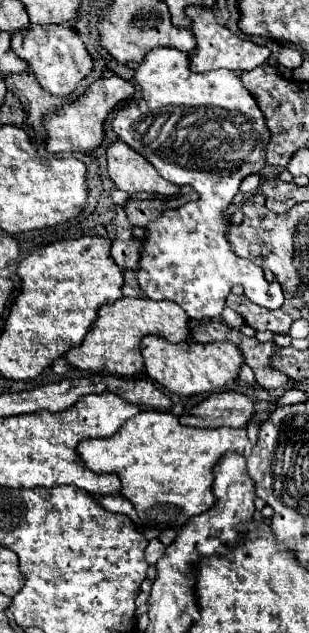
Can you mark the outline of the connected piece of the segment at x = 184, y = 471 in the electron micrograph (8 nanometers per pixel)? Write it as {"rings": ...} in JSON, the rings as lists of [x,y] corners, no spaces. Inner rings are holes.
{"rings":[[[148,410],[130,418],[110,438],[82,440],[76,454],[94,474],[116,474],[122,482],[120,496],[132,502],[140,522],[164,530],[182,528],[190,516],[214,506],[214,464],[226,450],[244,452],[246,444],[246,428],[188,428],[174,414]]]}

